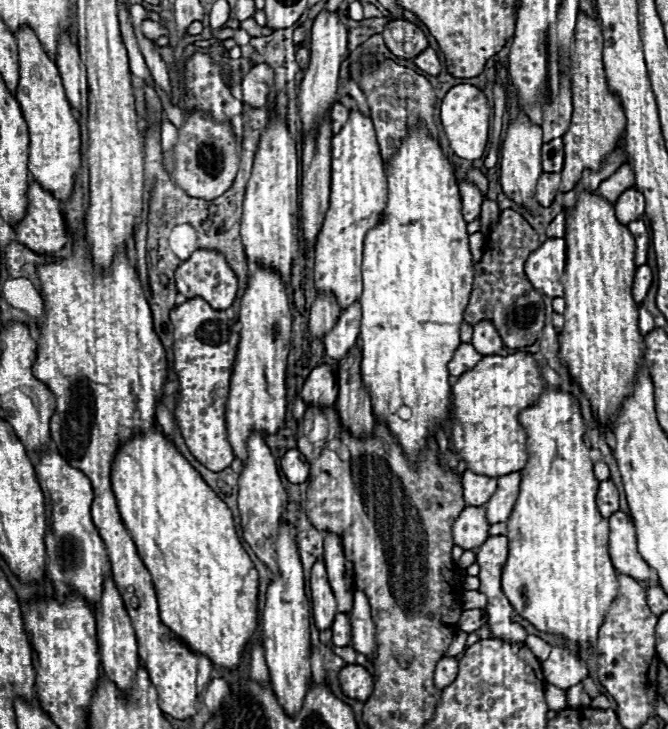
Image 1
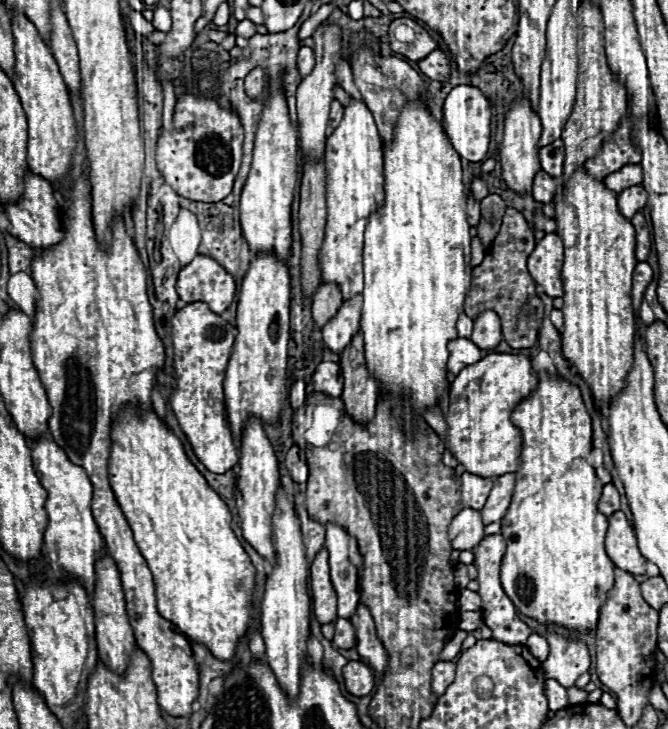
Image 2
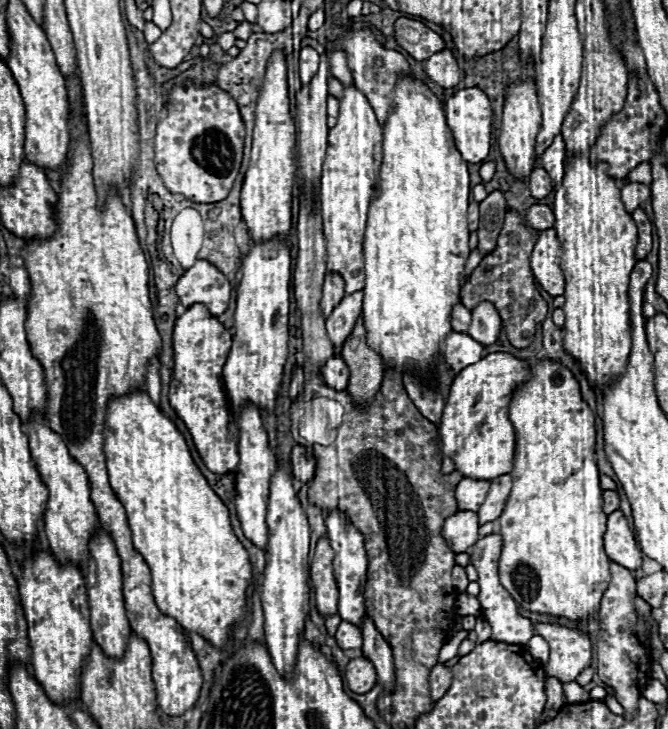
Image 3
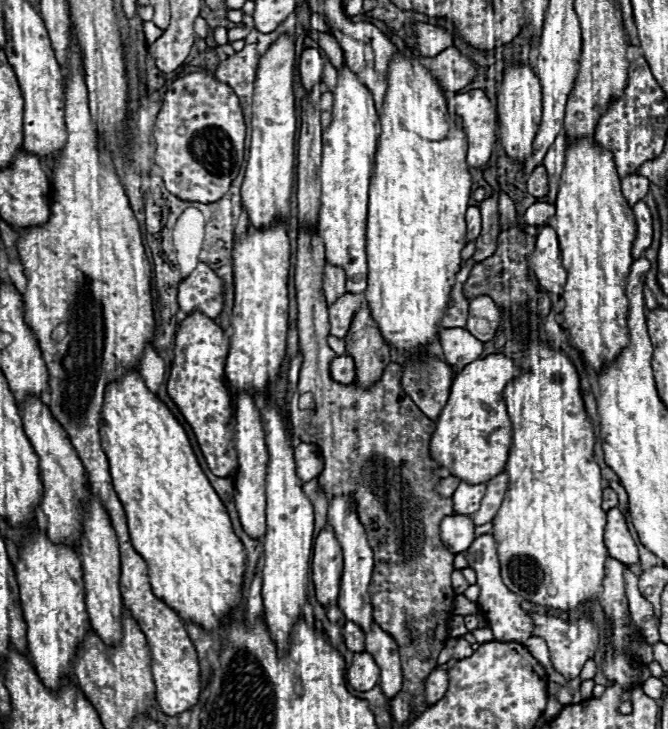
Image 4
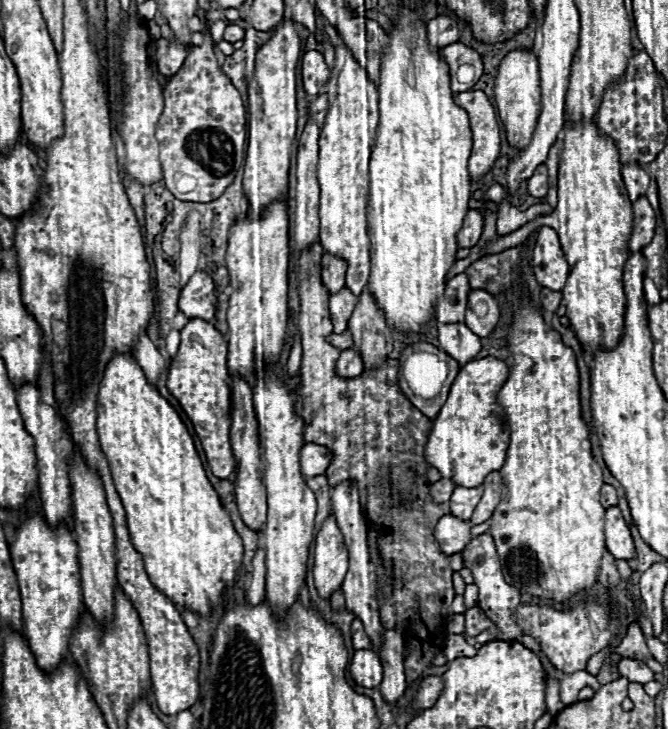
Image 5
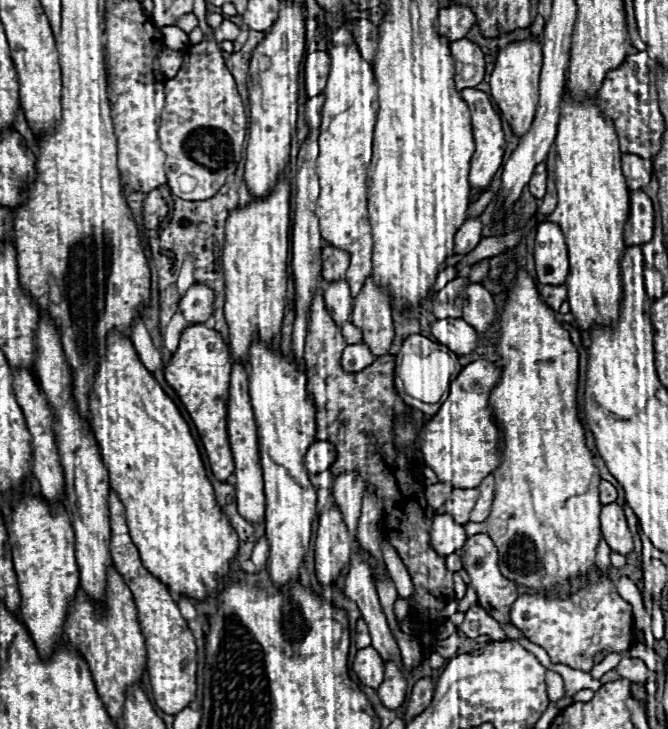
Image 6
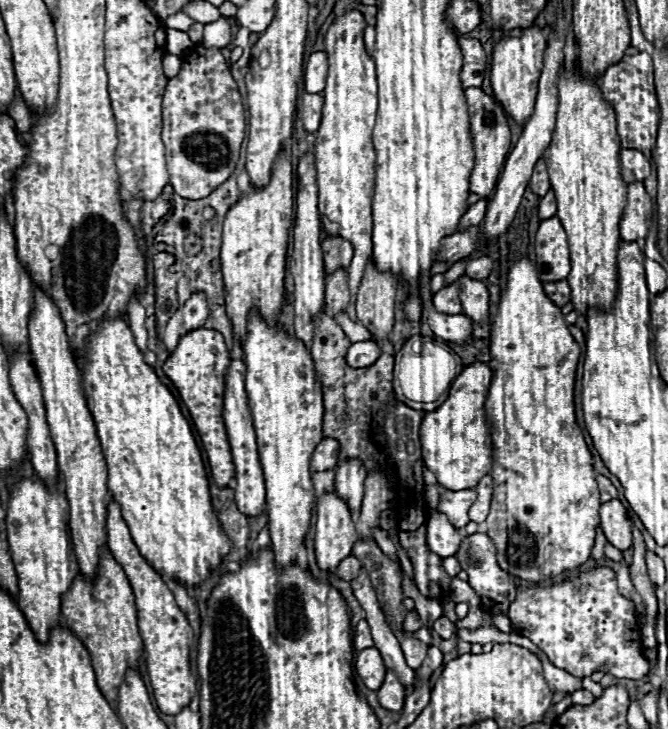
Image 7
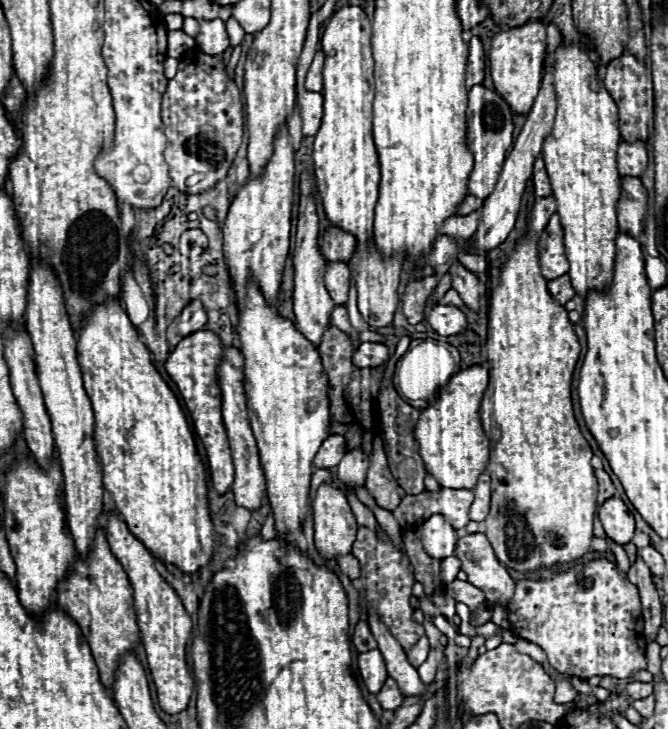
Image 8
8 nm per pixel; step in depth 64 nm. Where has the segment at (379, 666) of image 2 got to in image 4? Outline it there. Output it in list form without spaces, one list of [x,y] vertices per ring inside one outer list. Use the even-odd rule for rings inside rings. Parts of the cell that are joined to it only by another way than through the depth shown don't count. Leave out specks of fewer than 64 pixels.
[[[372,626],[372,630],[366,634],[366,652],[374,656],[376,664],[380,666],[380,688],[386,694],[386,698],[394,698],[402,690],[402,666],[400,666],[400,652],[396,640],[384,632],[380,626]]]

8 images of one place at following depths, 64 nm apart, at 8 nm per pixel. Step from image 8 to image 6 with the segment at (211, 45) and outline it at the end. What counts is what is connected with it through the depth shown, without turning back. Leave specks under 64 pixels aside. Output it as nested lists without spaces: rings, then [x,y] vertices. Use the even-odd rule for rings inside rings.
[[[224,20],[218,28],[212,28],[212,38],[220,44],[220,42],[234,42],[236,40],[236,36],[240,34],[240,28],[234,24],[234,22],[230,22],[230,20]]]

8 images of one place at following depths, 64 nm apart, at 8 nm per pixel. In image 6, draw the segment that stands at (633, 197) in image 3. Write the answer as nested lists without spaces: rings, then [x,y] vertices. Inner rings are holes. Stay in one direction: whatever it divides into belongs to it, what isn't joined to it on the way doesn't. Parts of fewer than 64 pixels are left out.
[[[622,154],[622,170],[630,190],[646,188],[650,182],[650,170],[646,170],[644,160],[636,154]]]

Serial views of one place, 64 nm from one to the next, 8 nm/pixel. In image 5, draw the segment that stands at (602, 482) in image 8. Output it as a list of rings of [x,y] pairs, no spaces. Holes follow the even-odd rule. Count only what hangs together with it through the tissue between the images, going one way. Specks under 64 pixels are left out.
[[[604,484],[604,486],[602,486],[600,502],[602,502],[602,506],[604,506],[604,508],[608,508],[608,506],[614,506],[614,504],[616,504],[616,490],[614,490],[614,486],[610,486],[610,484]]]

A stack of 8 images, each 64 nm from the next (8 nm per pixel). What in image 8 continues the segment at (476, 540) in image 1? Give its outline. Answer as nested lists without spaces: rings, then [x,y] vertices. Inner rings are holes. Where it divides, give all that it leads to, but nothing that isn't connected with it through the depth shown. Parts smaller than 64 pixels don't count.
[[[434,514],[432,518],[428,518],[422,526],[422,544],[428,556],[432,558],[446,558],[452,556],[454,546],[458,542],[458,534],[456,530],[452,530],[448,526],[448,522],[444,522],[444,518],[440,518],[440,514]]]

